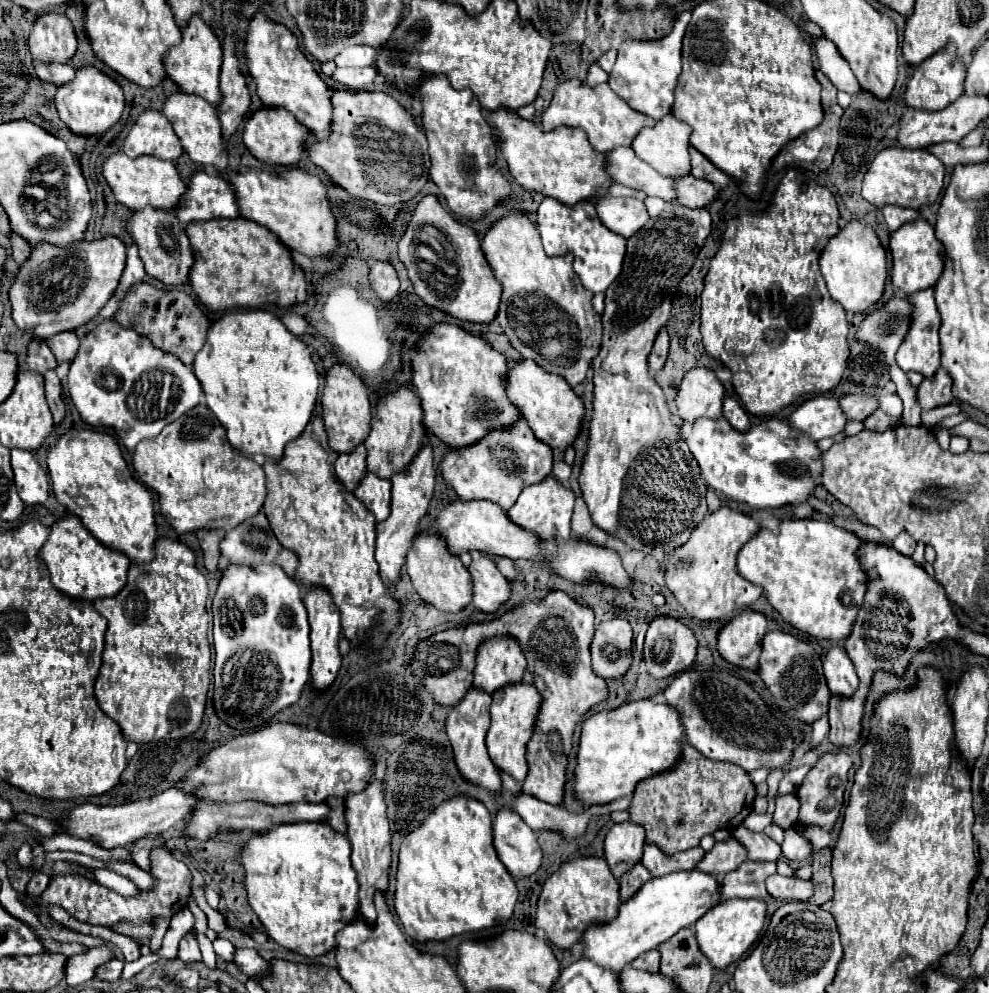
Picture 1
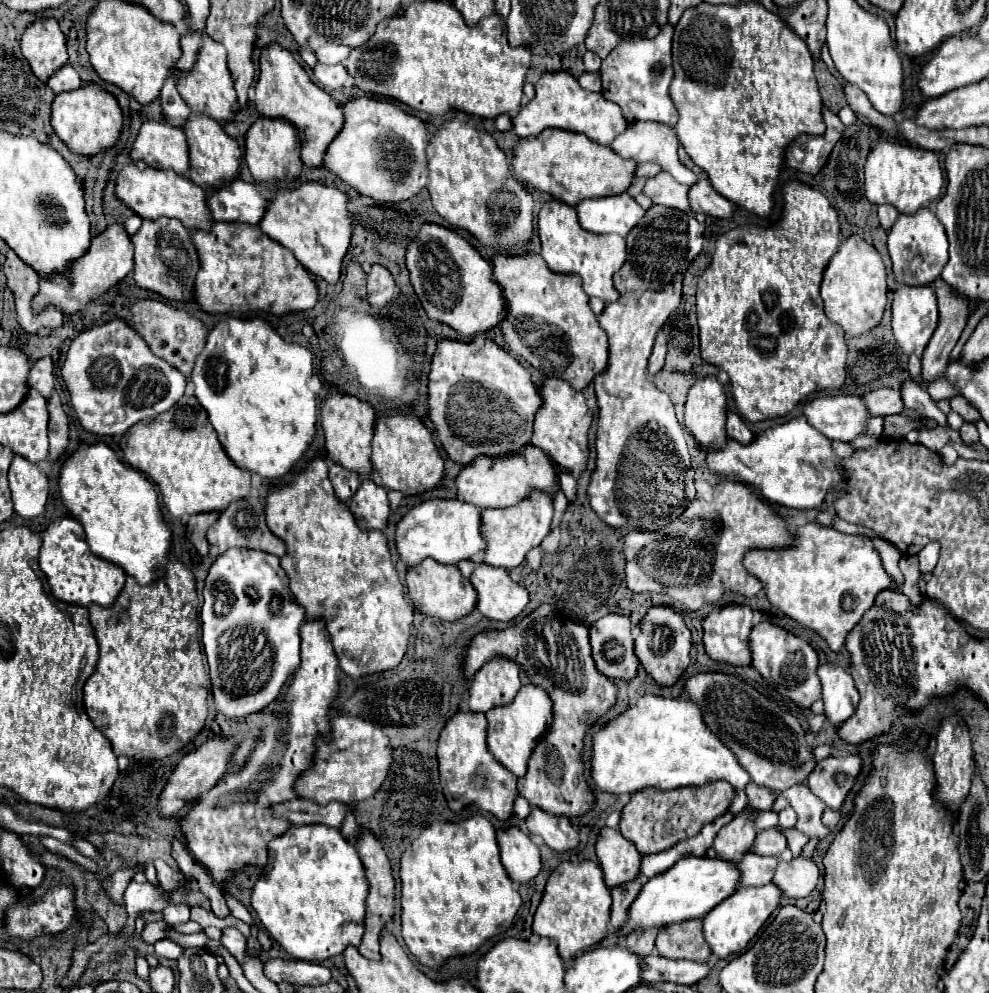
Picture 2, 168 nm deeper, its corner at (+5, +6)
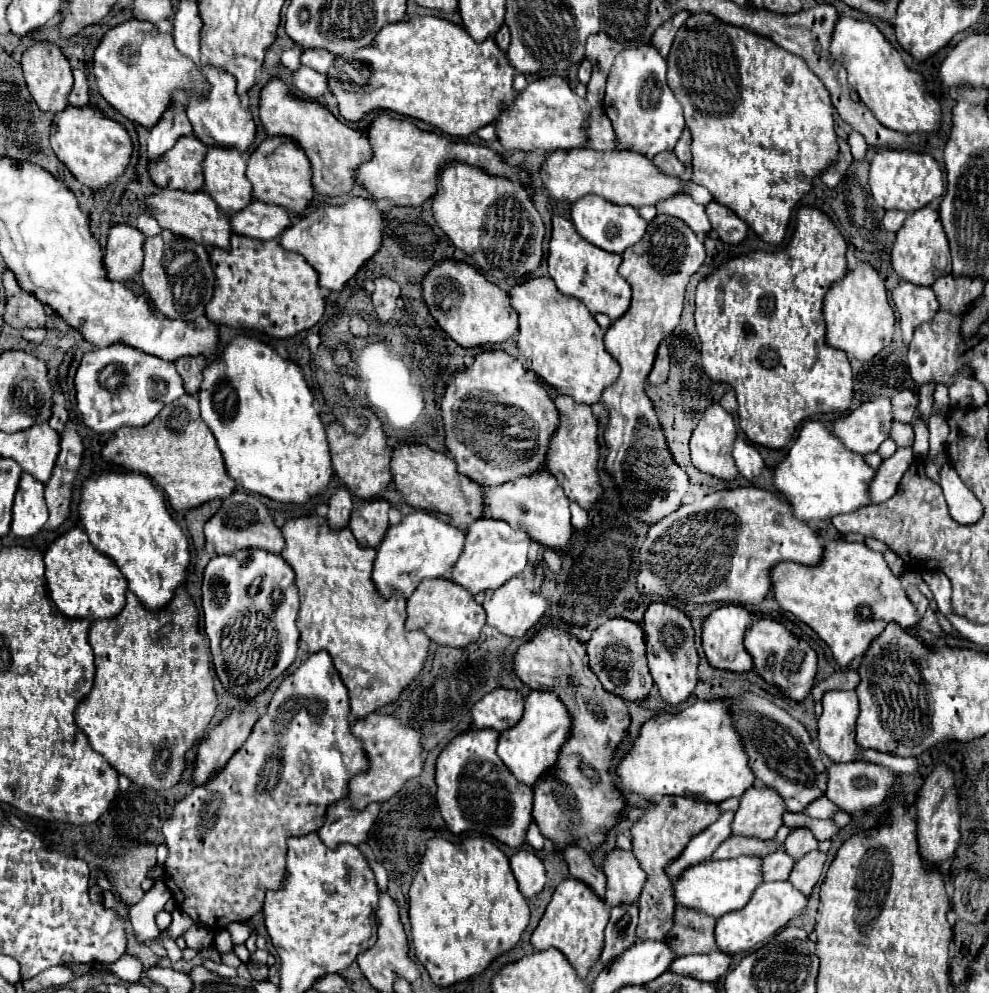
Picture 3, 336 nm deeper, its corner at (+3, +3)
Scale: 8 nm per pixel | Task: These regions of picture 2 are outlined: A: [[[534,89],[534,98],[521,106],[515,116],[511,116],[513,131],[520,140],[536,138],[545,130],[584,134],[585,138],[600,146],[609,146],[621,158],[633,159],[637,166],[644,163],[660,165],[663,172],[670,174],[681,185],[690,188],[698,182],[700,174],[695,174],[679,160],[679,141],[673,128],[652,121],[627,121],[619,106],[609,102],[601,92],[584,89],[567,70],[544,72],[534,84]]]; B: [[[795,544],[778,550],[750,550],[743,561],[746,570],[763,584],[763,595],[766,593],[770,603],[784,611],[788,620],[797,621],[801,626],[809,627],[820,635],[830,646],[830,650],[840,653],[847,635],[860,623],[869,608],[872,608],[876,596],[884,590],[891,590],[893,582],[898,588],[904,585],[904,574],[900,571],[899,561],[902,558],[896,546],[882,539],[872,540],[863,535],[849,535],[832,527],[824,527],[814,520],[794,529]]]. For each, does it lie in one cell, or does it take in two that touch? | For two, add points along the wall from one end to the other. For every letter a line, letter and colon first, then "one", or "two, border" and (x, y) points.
A: two, border (629, 122), (619, 133), (609, 145)
B: two, border (871, 540), (879, 554), (883, 569), (893, 581)

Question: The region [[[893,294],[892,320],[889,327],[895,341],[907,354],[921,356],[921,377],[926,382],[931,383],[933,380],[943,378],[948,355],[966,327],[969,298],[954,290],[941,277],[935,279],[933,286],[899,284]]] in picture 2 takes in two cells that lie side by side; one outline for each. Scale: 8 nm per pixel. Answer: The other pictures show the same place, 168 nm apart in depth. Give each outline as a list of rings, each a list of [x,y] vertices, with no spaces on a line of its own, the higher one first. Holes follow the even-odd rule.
[[[941,277],[935,279],[933,286],[937,297],[939,319],[934,334],[932,334],[932,338],[928,342],[928,346],[924,348],[921,356],[921,377],[929,383],[944,377],[948,355],[954,349],[954,345],[958,343],[960,335],[962,335],[962,331],[966,327],[968,304],[970,302],[969,298],[954,290]]]
[[[899,284],[898,289],[893,292],[891,303],[892,320],[889,327],[893,332],[895,341],[907,354],[922,356],[924,348],[932,338],[936,329],[939,312],[937,297],[934,286],[908,286]]]

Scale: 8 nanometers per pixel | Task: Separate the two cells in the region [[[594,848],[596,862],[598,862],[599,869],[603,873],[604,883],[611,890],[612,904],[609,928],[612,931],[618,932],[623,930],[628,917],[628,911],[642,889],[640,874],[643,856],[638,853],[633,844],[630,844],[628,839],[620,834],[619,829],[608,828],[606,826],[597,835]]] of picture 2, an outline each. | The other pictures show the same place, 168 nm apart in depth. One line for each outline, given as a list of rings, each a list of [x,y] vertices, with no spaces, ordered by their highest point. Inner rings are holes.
[[[604,826],[595,841],[596,862],[610,890],[631,883],[641,874],[643,856],[619,829]]]
[[[639,875],[635,880],[632,880],[631,883],[621,887],[613,887],[611,890],[612,904],[609,928],[611,928],[612,931],[618,932],[623,930],[628,917],[628,911],[642,889],[640,878]]]

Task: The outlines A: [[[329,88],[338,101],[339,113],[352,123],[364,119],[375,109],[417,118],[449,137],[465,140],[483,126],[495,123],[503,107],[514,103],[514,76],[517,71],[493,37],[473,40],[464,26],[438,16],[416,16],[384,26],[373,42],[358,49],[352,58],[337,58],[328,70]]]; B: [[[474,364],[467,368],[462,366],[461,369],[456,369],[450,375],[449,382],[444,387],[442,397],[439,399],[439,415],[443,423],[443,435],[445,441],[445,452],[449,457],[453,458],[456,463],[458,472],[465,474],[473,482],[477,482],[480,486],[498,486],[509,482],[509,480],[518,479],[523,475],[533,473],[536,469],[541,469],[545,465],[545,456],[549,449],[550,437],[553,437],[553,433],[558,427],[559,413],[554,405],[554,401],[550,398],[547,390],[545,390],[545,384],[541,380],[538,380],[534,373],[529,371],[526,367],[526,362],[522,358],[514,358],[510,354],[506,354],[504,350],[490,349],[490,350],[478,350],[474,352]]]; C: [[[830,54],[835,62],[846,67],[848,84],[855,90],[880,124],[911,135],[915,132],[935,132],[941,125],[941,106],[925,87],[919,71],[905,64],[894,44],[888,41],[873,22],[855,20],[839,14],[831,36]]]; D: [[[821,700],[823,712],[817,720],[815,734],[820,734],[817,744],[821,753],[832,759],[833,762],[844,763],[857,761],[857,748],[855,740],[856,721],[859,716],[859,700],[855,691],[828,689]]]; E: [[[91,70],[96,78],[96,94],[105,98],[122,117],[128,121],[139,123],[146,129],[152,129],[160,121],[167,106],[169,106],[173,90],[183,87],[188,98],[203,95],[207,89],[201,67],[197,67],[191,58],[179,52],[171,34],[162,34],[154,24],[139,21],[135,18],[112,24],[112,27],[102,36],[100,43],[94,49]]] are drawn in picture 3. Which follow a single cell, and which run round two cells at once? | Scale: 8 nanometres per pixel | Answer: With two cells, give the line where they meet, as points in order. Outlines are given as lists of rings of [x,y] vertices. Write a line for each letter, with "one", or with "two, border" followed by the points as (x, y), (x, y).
A: one
B: one
C: one
D: one
E: one

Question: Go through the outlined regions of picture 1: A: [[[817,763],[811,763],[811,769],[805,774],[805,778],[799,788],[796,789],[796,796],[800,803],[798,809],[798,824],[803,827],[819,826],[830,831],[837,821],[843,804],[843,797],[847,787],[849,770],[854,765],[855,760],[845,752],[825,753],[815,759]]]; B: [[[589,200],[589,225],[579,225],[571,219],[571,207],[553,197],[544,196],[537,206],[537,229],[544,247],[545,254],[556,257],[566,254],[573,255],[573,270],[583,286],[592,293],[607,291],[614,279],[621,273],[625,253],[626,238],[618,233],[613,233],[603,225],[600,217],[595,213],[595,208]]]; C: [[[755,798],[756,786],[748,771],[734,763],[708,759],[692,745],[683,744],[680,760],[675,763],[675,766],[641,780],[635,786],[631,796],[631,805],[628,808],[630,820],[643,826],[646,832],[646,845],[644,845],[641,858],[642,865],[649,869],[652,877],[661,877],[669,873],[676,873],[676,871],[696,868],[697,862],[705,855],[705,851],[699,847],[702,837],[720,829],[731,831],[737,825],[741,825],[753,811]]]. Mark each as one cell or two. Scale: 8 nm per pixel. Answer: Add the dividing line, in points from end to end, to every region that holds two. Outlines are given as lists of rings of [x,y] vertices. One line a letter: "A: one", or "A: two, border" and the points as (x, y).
A: one
B: one
C: two, border (646, 843), (652, 842), (667, 853), (698, 846)

